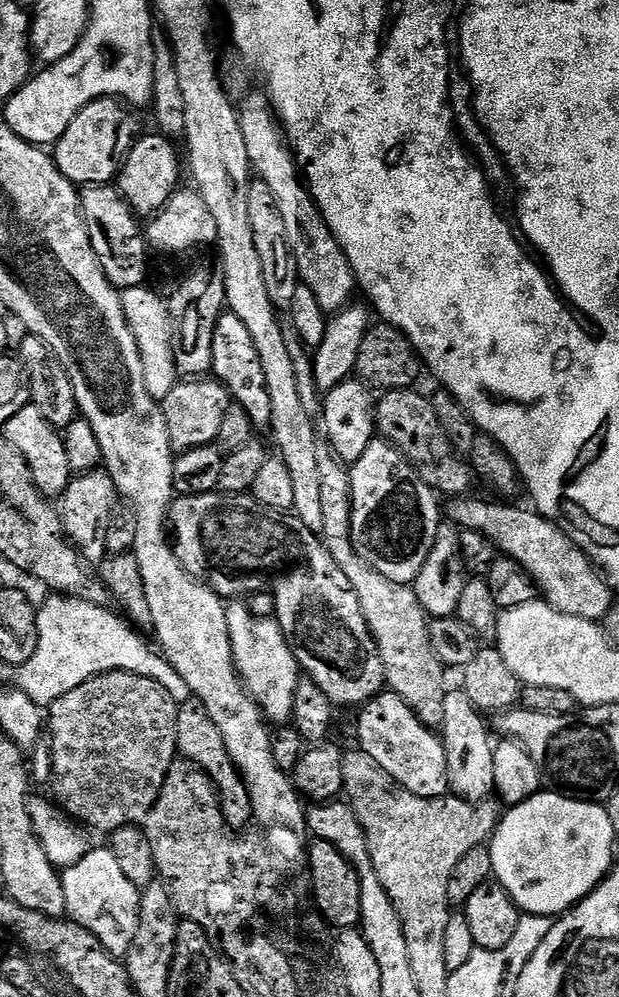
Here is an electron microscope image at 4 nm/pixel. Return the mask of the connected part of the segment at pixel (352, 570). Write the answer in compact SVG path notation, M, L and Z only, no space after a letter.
M327 446L318 448L318 471L320 475L320 496L322 501L322 530L318 533L324 548L338 562L342 574L356 590L356 597L362 606L362 614L372 631L372 637L384 663L384 679L387 687L396 692L414 710L419 720L433 730L443 724L446 694L449 685L444 685L446 669L438 654L430 646L430 617L424 613L414 590L407 584L390 582L382 578L352 548L352 487L350 472Z

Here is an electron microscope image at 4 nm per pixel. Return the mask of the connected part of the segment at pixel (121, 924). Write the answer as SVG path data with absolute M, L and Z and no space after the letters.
M93 847L77 864L63 869L62 879L66 890L67 915L72 923L90 930L90 934L98 938L110 955L127 957L140 921L141 889L136 888L126 874L122 874L111 847Z

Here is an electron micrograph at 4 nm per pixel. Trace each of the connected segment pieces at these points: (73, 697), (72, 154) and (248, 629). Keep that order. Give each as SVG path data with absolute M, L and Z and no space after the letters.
M129 672L98 674L94 678L82 682L82 686L78 686L75 690L70 690L70 694L62 694L62 698L58 698L52 703L46 712L46 732L52 735L50 747L52 749L52 780L54 785L56 784L55 803L63 808L73 820L87 826L93 833L96 831L111 834L122 826L143 825L144 819L148 817L150 810L154 806L154 802L158 802L158 794L166 782L166 774L170 770L172 761L177 759L178 756L176 751L177 707L176 700L170 698L168 691L158 682Z
M105 98L90 102L66 126L62 138L54 145L54 159L58 170L77 186L86 184L112 184L119 177L124 157L138 139L136 120L125 105L116 98Z
M236 598L226 607L226 626L230 630L232 657L241 684L252 695L252 701L260 707L269 725L287 725L292 719L294 690L298 690L302 673L280 624L274 618L258 618L243 599Z

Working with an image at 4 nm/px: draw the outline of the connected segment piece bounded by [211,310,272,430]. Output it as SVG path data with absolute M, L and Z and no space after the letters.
M227 310L221 311L214 326L211 375L226 386L234 403L246 410L250 422L257 430L271 429L270 394L266 391L266 374L262 374L262 362L258 362L258 350L254 350L250 330L246 330L238 314Z

